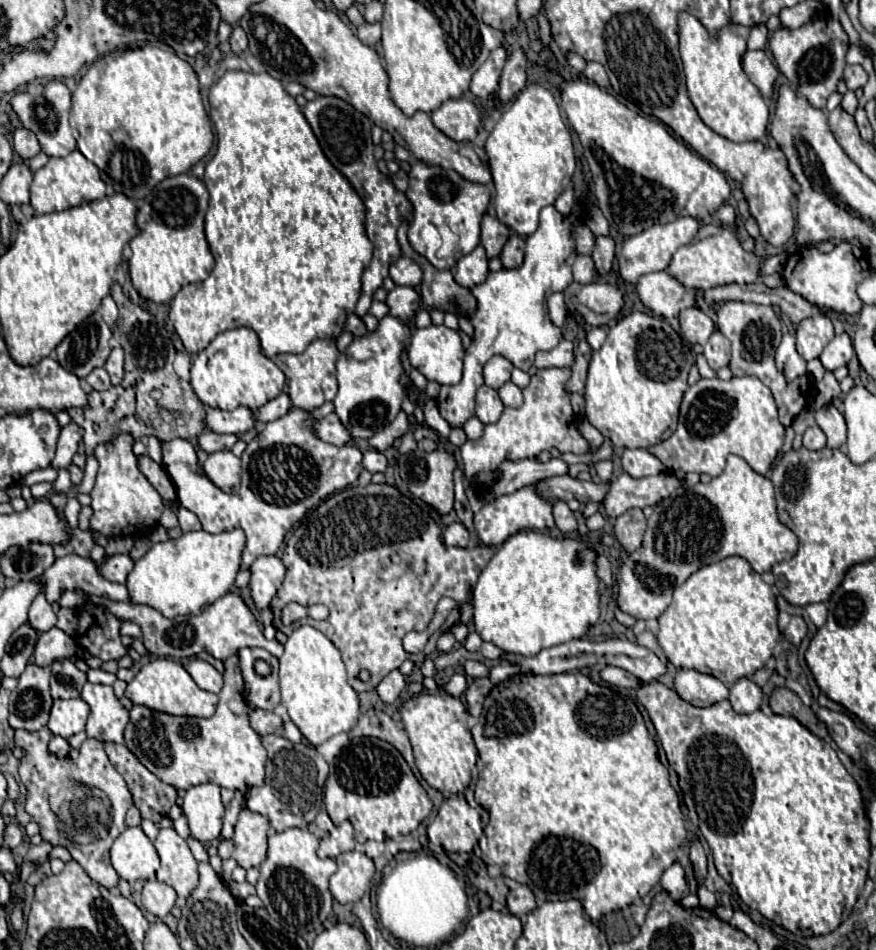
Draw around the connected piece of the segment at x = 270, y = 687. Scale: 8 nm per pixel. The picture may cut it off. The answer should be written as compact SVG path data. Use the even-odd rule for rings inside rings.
M240 649L240 669L244 677L244 691L248 703L260 709L272 711L280 703L280 693L278 693L278 659L270 655L266 649ZM264 659L270 667L272 673L268 677L262 677L254 671L254 661Z

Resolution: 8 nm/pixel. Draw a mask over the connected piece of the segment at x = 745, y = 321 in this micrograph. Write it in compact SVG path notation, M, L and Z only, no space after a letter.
M726 301L718 309L716 327L732 343L732 361L730 361L732 373L738 377L742 377L742 375L758 377L772 391L778 411L780 411L780 421L782 421L782 425L788 427L792 423L792 419L808 405L810 385L806 383L806 379L802 379L800 389L792 387L792 383L774 367L774 351L782 337L782 323L776 317L776 313L772 311L772 307L756 305L756 303L742 303L742 301Z

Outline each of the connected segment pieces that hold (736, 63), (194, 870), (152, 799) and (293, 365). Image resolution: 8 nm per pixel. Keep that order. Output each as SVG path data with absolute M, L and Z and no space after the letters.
M686 11L678 15L678 25L688 97L694 103L700 119L712 131L730 141L760 141L766 135L768 127L768 107L742 67L750 29L730 23L718 31L716 39L710 39L708 29Z
M160 829L160 835L154 841L154 847L156 847L156 851L160 855L160 861L162 861L162 865L156 873L158 881L164 881L164 883L172 885L174 891L178 893L178 899L186 901L190 897L190 893L198 887L198 861L194 859L186 841L174 829Z
M104 745L106 755L114 769L124 777L132 797L134 805L140 809L142 819L150 819L158 823L170 807L176 801L176 789L164 781L160 781L156 775L152 775L128 749L126 745Z
M314 339L306 351L298 355L276 355L274 363L284 371L286 375L286 387L284 393L290 397L292 405L302 411L314 411L326 401L332 401L338 385L336 385L336 361L342 353L336 347L336 339Z

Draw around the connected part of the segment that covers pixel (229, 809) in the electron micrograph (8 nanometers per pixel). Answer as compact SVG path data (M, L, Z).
M236 791L234 798L230 802L230 804L225 808L225 813L223 817L223 825L220 833L220 837L224 839L232 839L234 835L234 827L237 822L239 813L241 809L245 806L246 800L245 796L239 794Z

